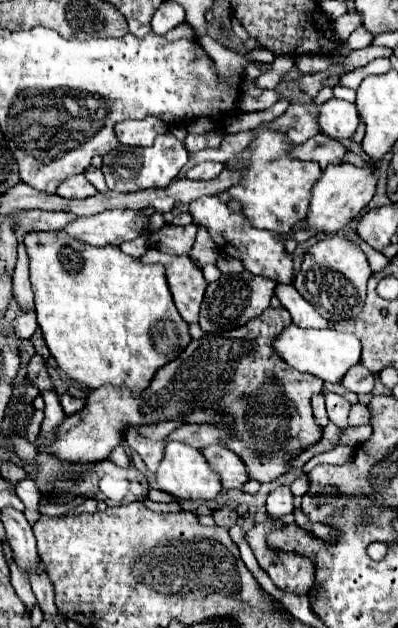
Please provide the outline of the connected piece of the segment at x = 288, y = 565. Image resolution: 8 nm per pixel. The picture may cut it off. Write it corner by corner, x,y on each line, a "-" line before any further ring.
265,520
263,524
255,524
245,534
245,540
251,546
259,566
269,574
269,578
279,590
299,596
307,594
315,578
315,560
311,560
309,556
301,556
297,552
269,548
267,534
277,528
285,528
285,524

